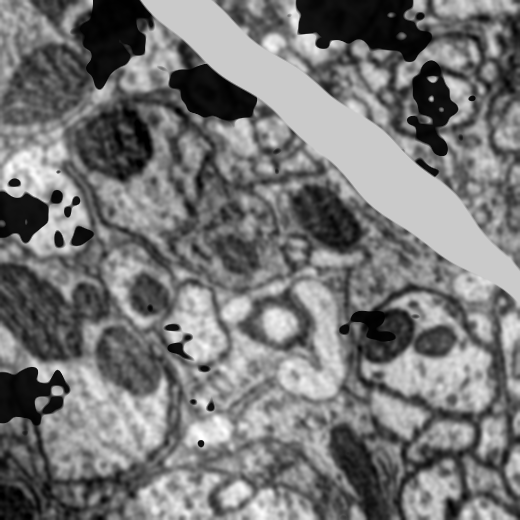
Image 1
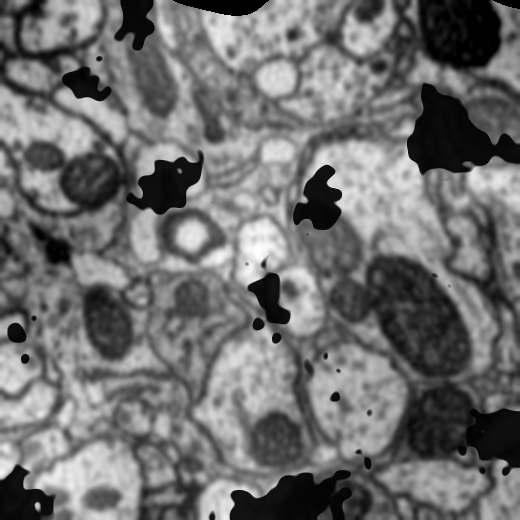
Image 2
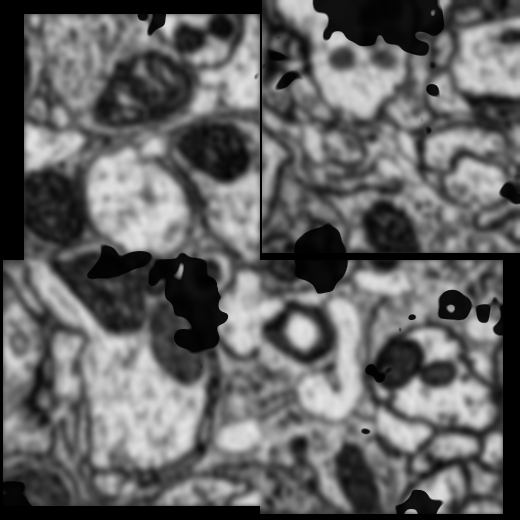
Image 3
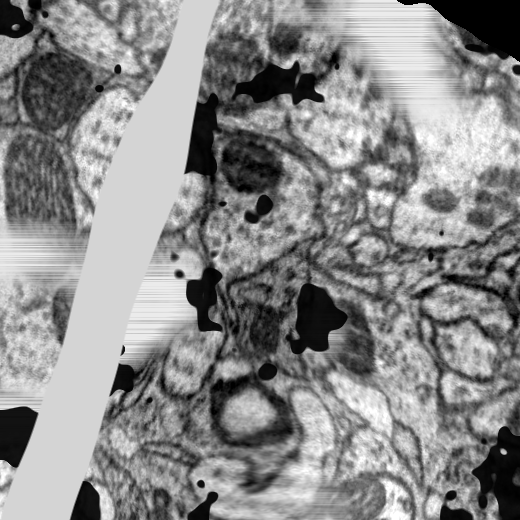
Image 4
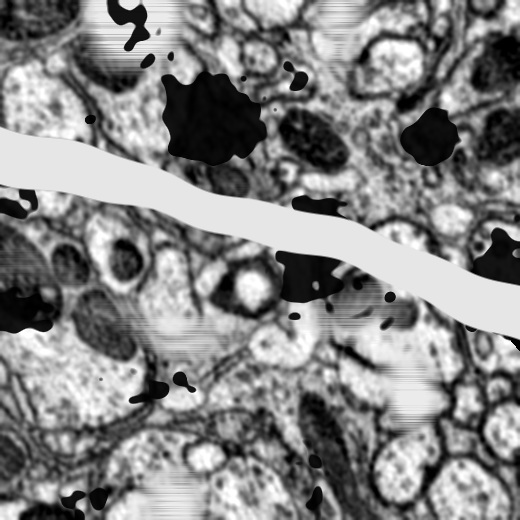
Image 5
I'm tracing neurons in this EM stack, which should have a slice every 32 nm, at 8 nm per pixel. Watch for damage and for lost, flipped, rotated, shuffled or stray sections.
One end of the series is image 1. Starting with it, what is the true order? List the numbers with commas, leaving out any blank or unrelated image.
1, 5, 3, 2, 4

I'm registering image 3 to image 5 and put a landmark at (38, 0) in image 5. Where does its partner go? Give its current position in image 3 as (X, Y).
(143, 87)

